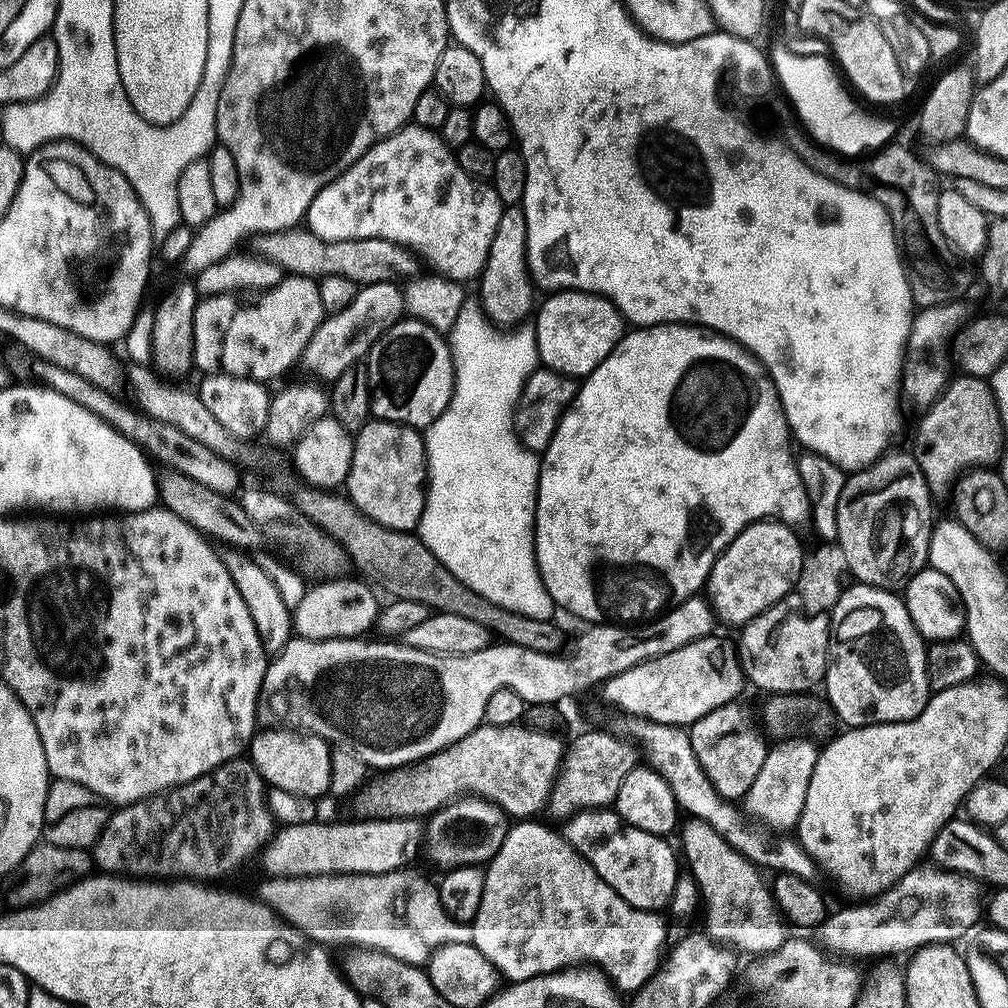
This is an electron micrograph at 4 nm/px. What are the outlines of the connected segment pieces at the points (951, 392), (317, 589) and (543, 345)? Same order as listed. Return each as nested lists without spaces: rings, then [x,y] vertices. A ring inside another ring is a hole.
[[[980,376],[957,377],[937,395],[916,428],[915,458],[929,489],[936,494],[967,469],[995,465],[1005,451],[1006,430],[1000,425],[996,399],[988,396],[989,387],[984,388]]]
[[[324,578],[321,584],[312,584],[306,590],[302,602],[292,613],[292,626],[295,635],[302,640],[350,640],[363,637],[373,630],[377,616],[382,609],[371,583],[363,579],[336,580],[340,578]]]
[[[561,290],[553,292],[547,297],[549,300],[535,313],[536,345],[540,355],[540,364],[551,368],[553,372],[560,372],[564,376],[583,378],[591,374],[595,368],[605,360],[614,350],[626,331],[626,321],[620,315],[620,309],[607,296],[597,296],[595,292],[578,292],[575,290]]]

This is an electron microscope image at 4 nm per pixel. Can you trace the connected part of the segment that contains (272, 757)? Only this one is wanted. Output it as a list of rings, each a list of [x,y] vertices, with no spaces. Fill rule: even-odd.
[[[268,726],[263,730],[257,731],[250,741],[250,759],[258,770],[258,774],[264,780],[265,785],[277,788],[278,790],[290,790],[290,794],[299,796],[310,796],[320,798],[325,795],[330,786],[330,758],[332,748],[329,741],[322,736],[313,736],[303,730],[293,730],[283,726]]]

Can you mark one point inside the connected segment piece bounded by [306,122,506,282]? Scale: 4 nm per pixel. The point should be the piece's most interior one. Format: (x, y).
(409, 189)

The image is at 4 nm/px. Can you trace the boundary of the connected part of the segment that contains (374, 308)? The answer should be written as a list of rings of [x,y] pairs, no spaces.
[[[378,282],[363,285],[357,291],[354,302],[346,306],[346,310],[338,310],[325,315],[318,330],[314,330],[302,357],[303,367],[306,366],[310,371],[321,376],[321,378],[318,377],[321,381],[337,380],[342,370],[361,363],[377,338],[386,330],[390,330],[390,326],[405,319],[405,316],[404,290],[399,283]]]

